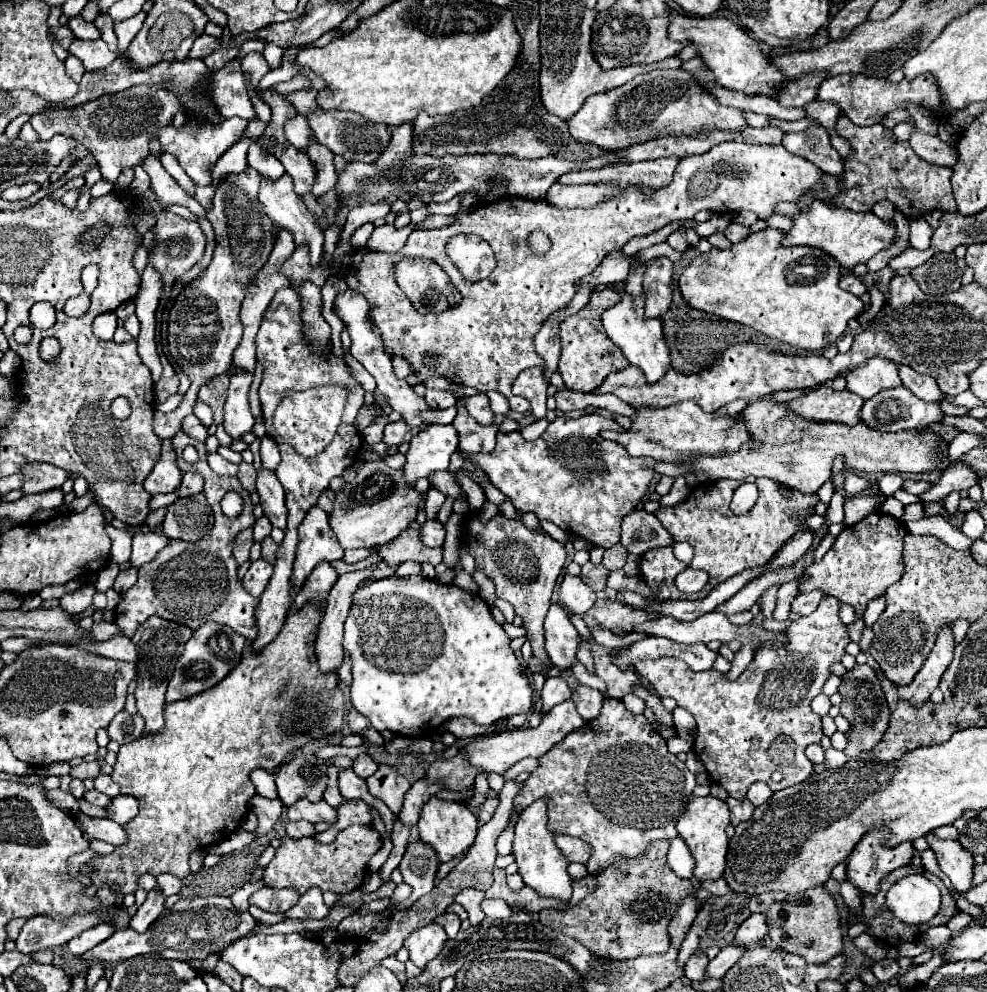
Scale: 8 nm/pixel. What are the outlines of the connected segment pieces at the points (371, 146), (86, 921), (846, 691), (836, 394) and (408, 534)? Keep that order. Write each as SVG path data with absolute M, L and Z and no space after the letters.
M330 110L324 113L314 113L308 119L318 143L328 147L334 155L342 155L346 161L362 161L362 163L374 163L382 149L386 149L386 143L390 143L392 129L390 125L382 123L370 123L362 115L350 111Z
M88 913L86 917L70 917L68 921L54 921L50 917L32 917L22 927L22 933L16 939L16 949L22 953L34 953L42 949L52 949L58 945L68 943L74 935L80 935L82 931L94 927L100 923L100 915Z
M856 665L852 671L846 671L844 675L846 683L840 685L840 695L844 697L842 699L842 705L840 705L840 713L842 717L846 717L850 721L850 731L846 733L848 735L848 745L844 749L844 753L848 757L856 757L860 751L864 749L872 749L880 739L882 739L882 733L886 731L888 727L888 719L890 719L890 709L888 709L888 703L884 699L884 691L880 687L880 679L876 677L874 669L870 669L868 665Z
M822 385L800 399L788 401L788 409L796 415L812 421L836 421L836 423L858 423L860 409L864 399L844 391L834 391L828 385Z
M412 527L402 531L390 545L382 545L378 549L378 555L388 565L400 565L404 561L416 561L416 563L430 563L438 565L442 563L442 549L430 549L420 541L420 533Z

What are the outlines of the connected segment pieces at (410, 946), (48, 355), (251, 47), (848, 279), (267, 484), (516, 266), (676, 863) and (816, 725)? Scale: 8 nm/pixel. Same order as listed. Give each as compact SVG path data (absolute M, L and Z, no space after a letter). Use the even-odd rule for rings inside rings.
M430 921L428 925L410 933L410 937L404 941L404 947L410 951L410 961L416 967L424 969L426 963L440 953L446 939L448 937L446 937L444 929L438 923Z
M44 337L40 343L40 351L44 359L52 359L58 355L58 341L54 337Z
M258 37L258 39L246 39L246 41L242 43L242 47L240 47L240 55L238 55L238 57L242 59L242 57L248 55L250 51L262 51L264 45L266 45L266 43L264 43L264 39L260 39L260 37Z
M854 273L842 277L842 279L840 279L840 287L846 289L846 291L850 291L850 293L854 293L854 295L864 295L864 293L868 291L866 285L862 283L862 279L860 279L858 275L854 275Z
M262 467L256 477L256 491L260 493L260 505L264 515L270 519L274 527L286 529L286 505L284 505L284 491L278 483L274 471Z
M726 141L716 147L712 147L708 153L702 155L690 155L682 159L676 167L674 181L668 187L658 189L650 199L642 195L636 187L626 187L618 197L604 201L592 209L558 209L552 207L548 201L532 201L532 199L522 199L522 197L500 197L492 203L480 203L472 213L458 213L458 223L442 229L414 229L402 247L402 251L388 255L388 253L376 253L370 249L358 249L352 255L350 269L354 275L358 275L358 293L366 295L370 303L370 313L374 325L380 329L382 339L384 339L384 349L388 355L402 355L406 357L414 373L418 375L420 381L428 377L452 377L458 383L464 383L468 387L474 387L478 391L498 391L508 399L508 405L512 411L528 411L530 405L526 399L518 397L512 393L512 383L518 377L522 369L528 367L538 367L542 365L542 359L536 355L532 347L532 339L536 331L542 327L542 323L548 319L548 315L560 307L564 307L572 295L574 295L574 281L590 275L598 263L612 251L622 245L626 245L632 237L636 235L648 235L664 225L680 219L692 219L698 211L708 209L714 213L738 213L738 211L752 211L760 219L766 219L774 213L776 205L782 201L792 201L798 203L802 195L806 195L820 179L822 179L822 169L818 169L814 163L808 159L794 155L786 151L782 145L750 145L750 143L736 143L736 141ZM532 231L544 231L548 239L552 241L552 247L548 253L534 253L528 243L528 235ZM458 233L476 233L482 239L490 243L496 255L496 269L490 273L480 283L470 283L468 279L462 279L458 267L450 263L450 257L446 255L446 243L450 237ZM402 257L426 257L438 263L448 275L450 281L456 285L456 289L462 293L460 305L454 309L448 309L440 315L428 313L420 315L410 299L400 291L392 277L392 265L398 263Z
M680 837L670 839L670 851L668 851L668 865L670 869L682 877L682 879L692 879L694 871L694 857L690 855L690 849Z
M824 597L812 615L798 617L796 621L792 621L790 627L782 631L786 643L766 643L758 647L750 665L734 681L726 679L726 675L718 673L716 669L694 673L690 671L690 667L686 667L686 663L682 663L682 659L674 657L662 657L652 661L648 659L636 663L638 673L656 687L660 697L672 697L676 699L678 707L684 707L688 713L692 713L698 725L694 751L710 773L710 777L720 783L730 793L730 797L746 797L746 791L754 781L764 781L772 791L780 791L784 787L792 787L796 783L806 781L814 773L814 765L806 759L804 749L810 743L822 741L822 723L820 715L812 713L810 701L818 693L822 693L822 687L830 677L832 663L842 659L844 649L850 643L846 625L840 621L838 611L840 601L836 601L834 597Z

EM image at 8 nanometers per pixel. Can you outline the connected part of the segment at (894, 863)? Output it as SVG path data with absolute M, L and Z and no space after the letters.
M870 831L848 857L848 879L864 893L876 893L882 877L896 867L908 865L914 855L912 845L900 843L898 847L886 847L886 835Z

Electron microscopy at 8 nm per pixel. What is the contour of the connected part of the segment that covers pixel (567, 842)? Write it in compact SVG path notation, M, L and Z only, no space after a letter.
M556 835L556 845L568 857L568 861L586 863L586 859L590 859L590 845L584 839L570 835Z

